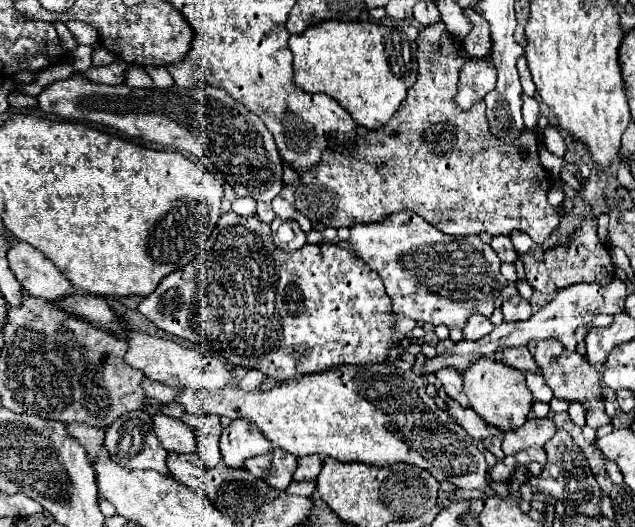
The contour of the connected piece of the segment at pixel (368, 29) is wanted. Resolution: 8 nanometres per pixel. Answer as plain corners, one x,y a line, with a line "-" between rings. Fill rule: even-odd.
324,21
306,29
300,35
292,35
288,45
294,53
294,81
300,89
308,93
326,93
334,97
356,121
356,125
366,129
380,129
398,111
400,103
406,99
408,89
416,83
416,33
418,29
408,27
386,27
378,23
342,23

